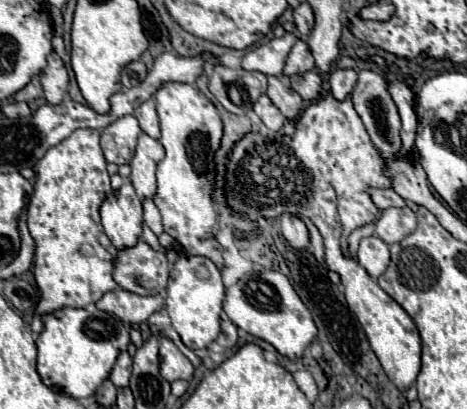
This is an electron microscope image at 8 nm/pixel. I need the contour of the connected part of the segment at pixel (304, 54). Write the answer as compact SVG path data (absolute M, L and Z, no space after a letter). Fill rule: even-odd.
M299 37L299 41L293 45L285 69L283 69L283 79L289 79L293 75L303 75L313 69L313 55L309 53L309 47L305 45L305 39Z

